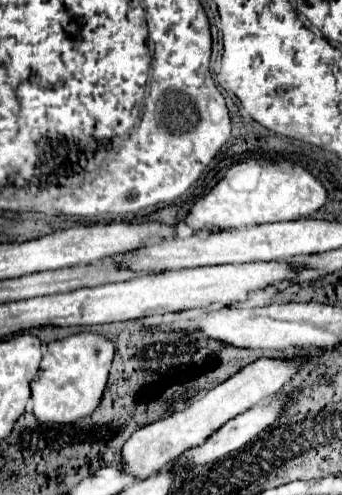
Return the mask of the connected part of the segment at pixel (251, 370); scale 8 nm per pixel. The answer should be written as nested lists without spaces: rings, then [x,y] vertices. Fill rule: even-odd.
[[[269,358],[257,360],[249,366],[245,366],[243,370],[239,370],[235,376],[231,376],[223,384],[211,388],[203,398],[195,400],[185,410],[175,412],[165,420],[143,426],[123,446],[125,470],[135,474],[137,478],[149,478],[149,476],[157,474],[159,470],[167,468],[171,464],[171,460],[175,460],[181,452],[185,452],[191,446],[203,444],[213,434],[213,430],[223,426],[227,420],[265,402],[267,398],[275,396],[285,386],[285,382],[289,382],[293,378],[293,374],[299,370],[301,364],[303,364],[301,360],[291,360],[291,362],[269,360]]]

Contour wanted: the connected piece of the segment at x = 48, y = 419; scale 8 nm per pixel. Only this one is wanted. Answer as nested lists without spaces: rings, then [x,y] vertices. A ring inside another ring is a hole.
[[[93,332],[73,334],[61,342],[47,344],[47,352],[41,360],[41,370],[31,382],[33,414],[39,424],[75,424],[79,418],[91,416],[107,388],[111,360],[111,342]]]

